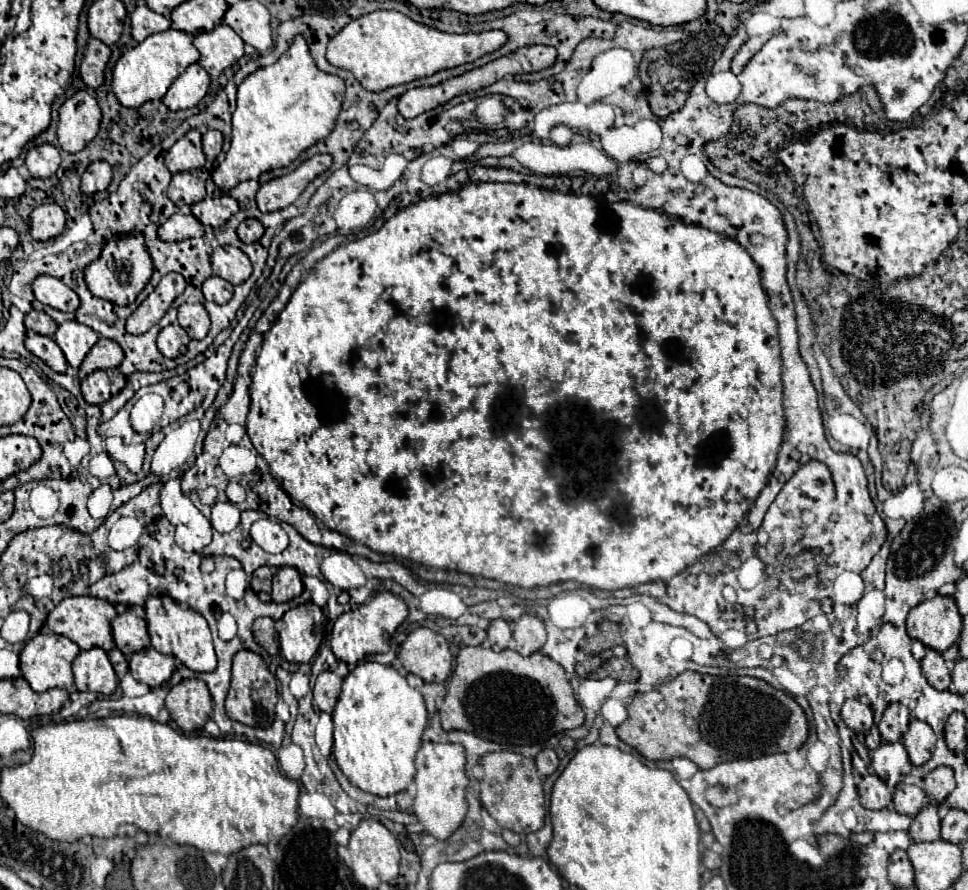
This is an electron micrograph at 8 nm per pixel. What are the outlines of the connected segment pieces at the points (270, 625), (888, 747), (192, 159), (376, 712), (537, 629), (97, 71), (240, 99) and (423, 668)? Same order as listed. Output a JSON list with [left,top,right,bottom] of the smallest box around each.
[[253,618,279,654],[871,742,913,790],[165,130,205,174],[332,662,427,796],[513,614,545,656],[79,38,111,88],[213,34,345,190],[399,628,453,682]]

